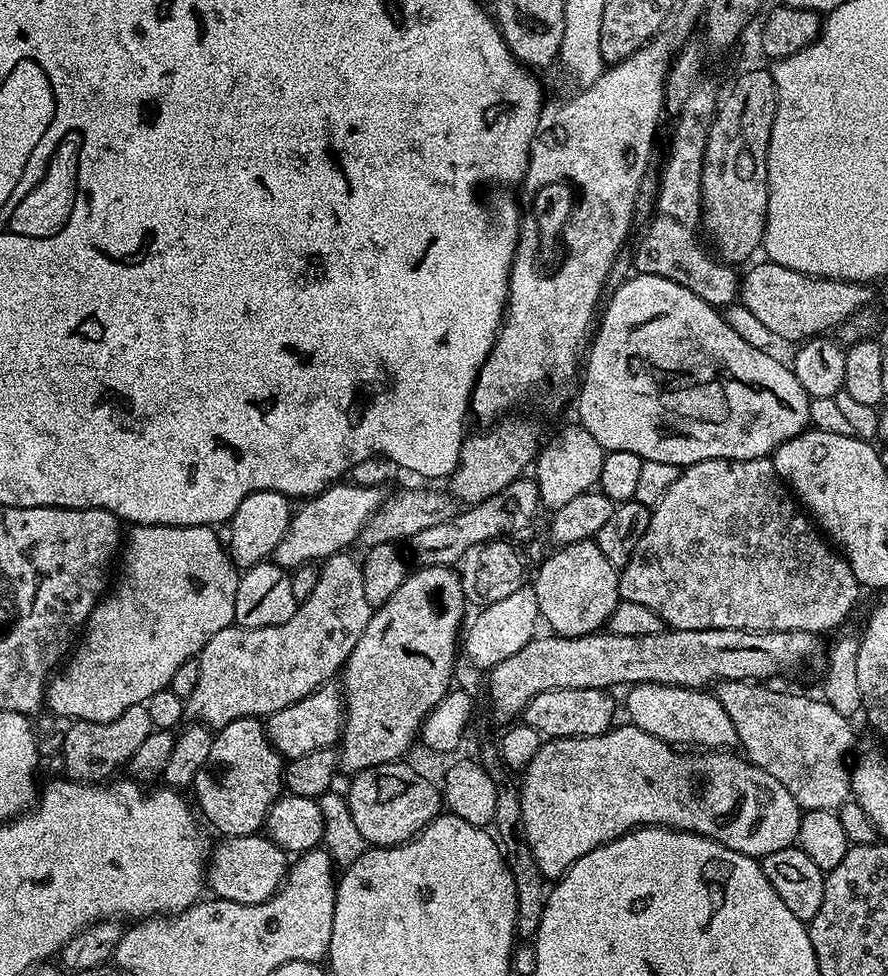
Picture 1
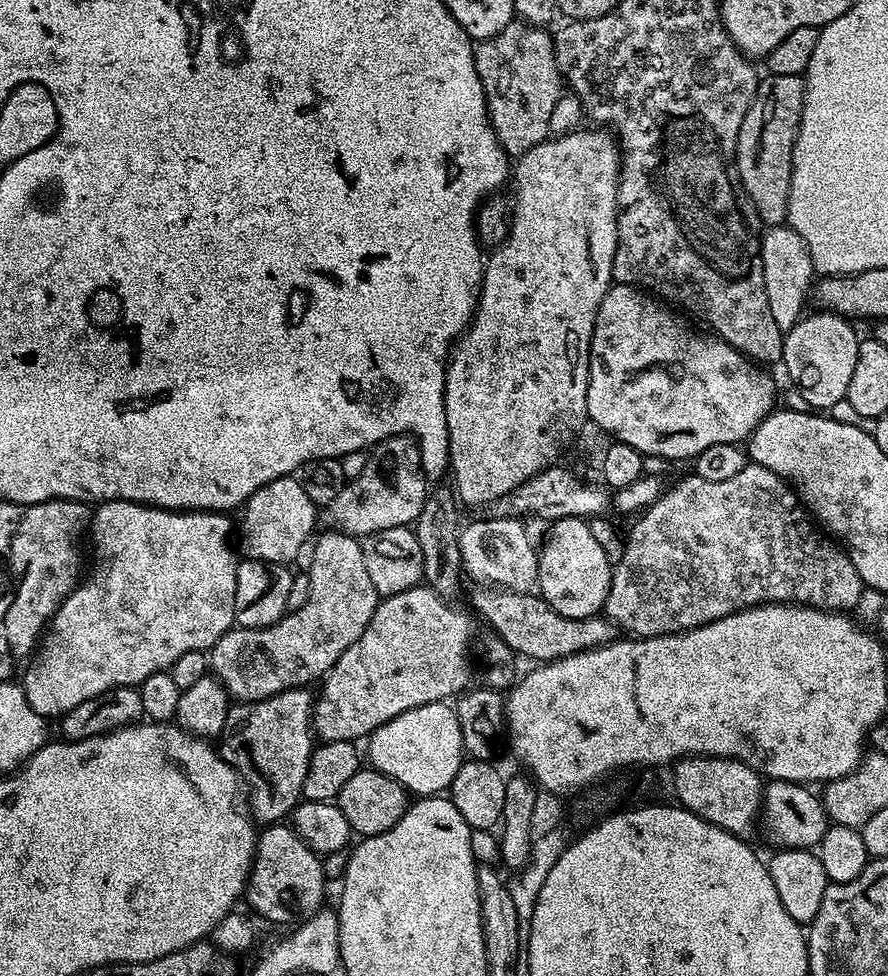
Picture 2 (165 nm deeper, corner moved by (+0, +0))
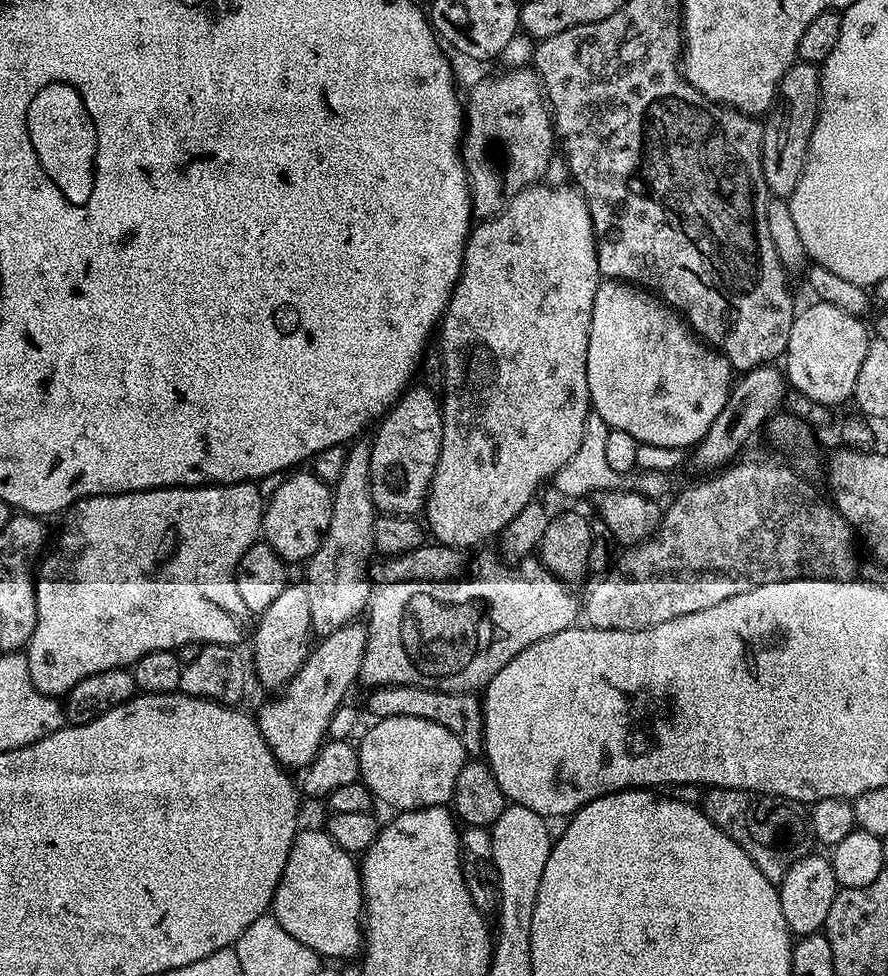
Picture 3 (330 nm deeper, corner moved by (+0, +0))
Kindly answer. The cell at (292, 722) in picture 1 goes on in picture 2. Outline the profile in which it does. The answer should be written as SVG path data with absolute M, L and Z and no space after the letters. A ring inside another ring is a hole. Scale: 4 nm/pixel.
M427 586L383 597L374 610L374 618L370 618L370 626L362 630L362 638L358 638L358 642L354 642L354 646L350 646L338 662L334 662L319 685L320 696L318 692L312 706L311 725L315 735L321 741L360 742L360 739L368 738L376 728L404 711L426 706L427 703L447 701L448 696L459 697L469 687L468 679L472 676L472 656L468 653L468 647L472 644L472 620L452 604L455 603Z

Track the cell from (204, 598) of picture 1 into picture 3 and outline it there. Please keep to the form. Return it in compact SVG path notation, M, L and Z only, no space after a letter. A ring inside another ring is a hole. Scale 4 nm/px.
M245 482L242 484L201 484L199 486L189 486L187 488L151 488L145 492L113 492L103 496L87 496L85 500L77 500L71 508L63 513L64 525L60 528L60 533L56 536L56 545L49 547L43 553L42 559L39 561L38 567L34 572L36 582L36 621L34 622L34 634L28 640L26 645L26 655L28 657L28 665L30 666L30 678L38 690L44 696L63 697L74 686L78 686L78 682L82 682L82 678L90 678L90 674L102 674L102 670L114 670L115 668L128 668L138 662L138 658L142 658L146 654L150 654L154 650L175 650L186 646L187 644L230 644L240 646L249 639L250 633L254 628L254 614L250 610L246 610L246 602L242 602L242 597L238 595L238 586L236 585L236 567L242 558L242 554L251 544L257 543L258 537L262 532L264 522L264 505L265 497L260 497L260 492L255 483Z

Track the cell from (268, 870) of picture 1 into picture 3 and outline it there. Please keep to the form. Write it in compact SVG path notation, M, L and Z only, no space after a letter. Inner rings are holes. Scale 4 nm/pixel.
M306 828L296 833L296 841L292 843L272 899L270 914L290 938L298 938L302 946L314 950L321 958L333 956L336 960L348 960L351 956L359 957L364 891L357 857L335 844L327 831Z

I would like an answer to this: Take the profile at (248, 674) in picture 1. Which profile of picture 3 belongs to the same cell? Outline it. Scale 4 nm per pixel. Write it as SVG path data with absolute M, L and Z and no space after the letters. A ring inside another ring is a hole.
M356 442L348 448L342 474L332 488L332 513L330 526L313 554L307 561L312 630L317 637L334 634L342 626L353 623L365 615L368 600L374 587L370 579L370 561L374 556L374 522L378 515L372 500L370 478L371 447Z

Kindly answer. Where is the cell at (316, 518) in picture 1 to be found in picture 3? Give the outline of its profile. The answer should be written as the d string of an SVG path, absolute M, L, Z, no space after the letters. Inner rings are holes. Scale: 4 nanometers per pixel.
M409 386L387 409L379 424L376 441L370 444L372 500L381 513L412 516L419 508L421 511L425 507L428 488L440 457L444 425L441 401L431 388Z

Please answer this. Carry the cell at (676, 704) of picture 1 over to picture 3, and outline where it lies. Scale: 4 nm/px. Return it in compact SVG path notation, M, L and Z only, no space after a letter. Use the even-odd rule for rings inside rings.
M708 788L704 793L702 810L710 818L710 822L714 822L714 826L718 826L718 830L722 830L734 842L738 842L738 846L742 846L742 850L746 850L746 854L750 854L750 862L754 862L754 866L758 866L758 870L762 870L762 874L766 874L766 878L773 882L779 882L786 874L786 870L790 870L790 866L794 866L794 862L798 862L803 856L807 856L813 851L814 837L810 812L805 805L796 800L787 800L781 796L765 796L763 792L747 792L733 788Z

